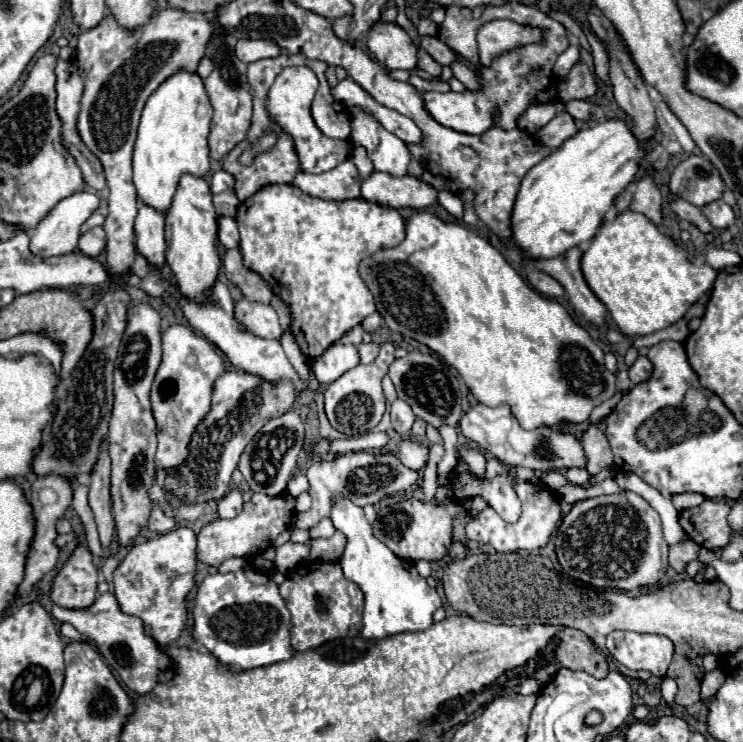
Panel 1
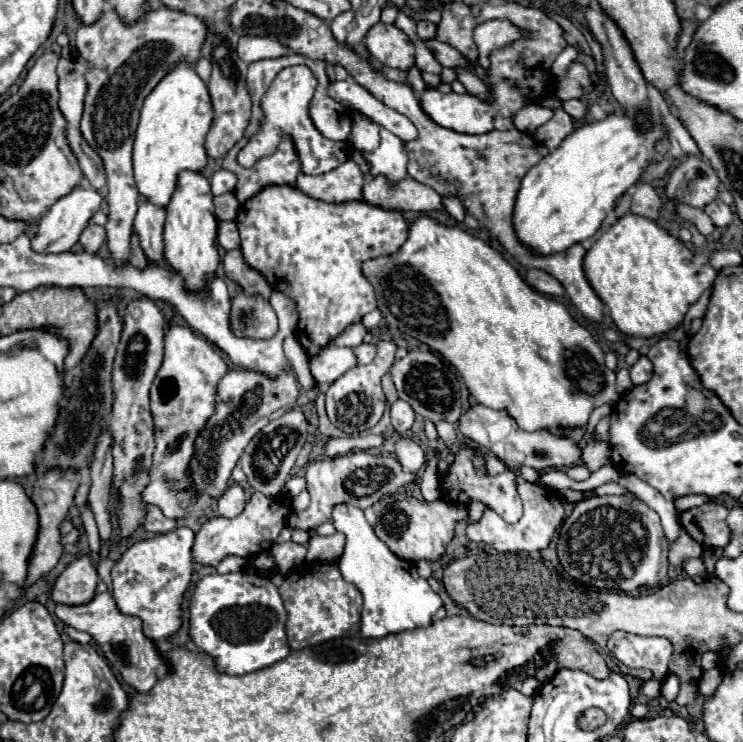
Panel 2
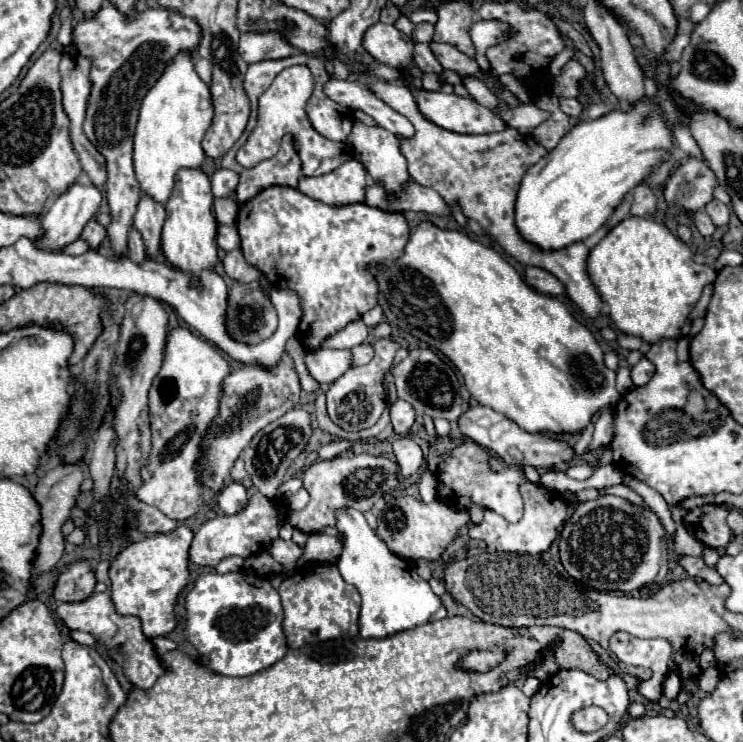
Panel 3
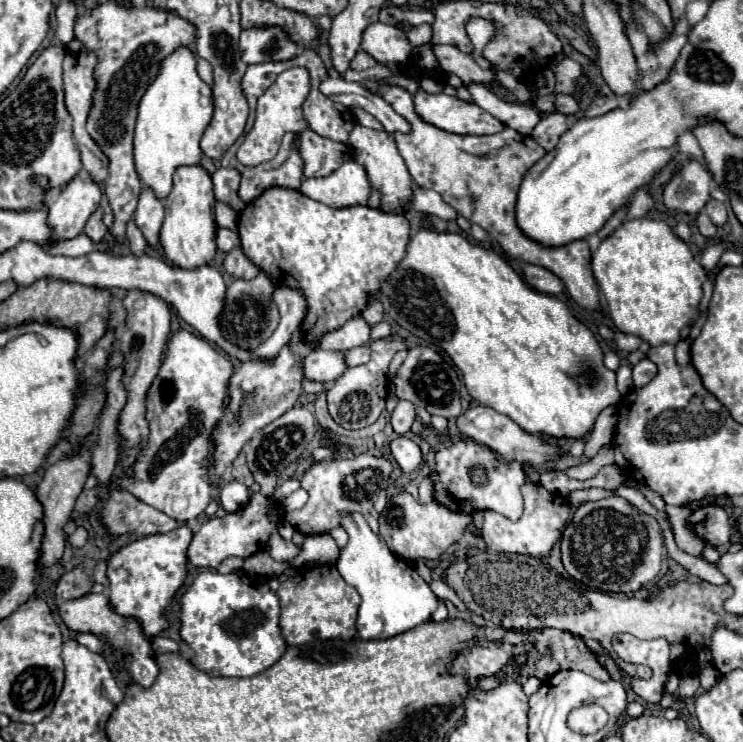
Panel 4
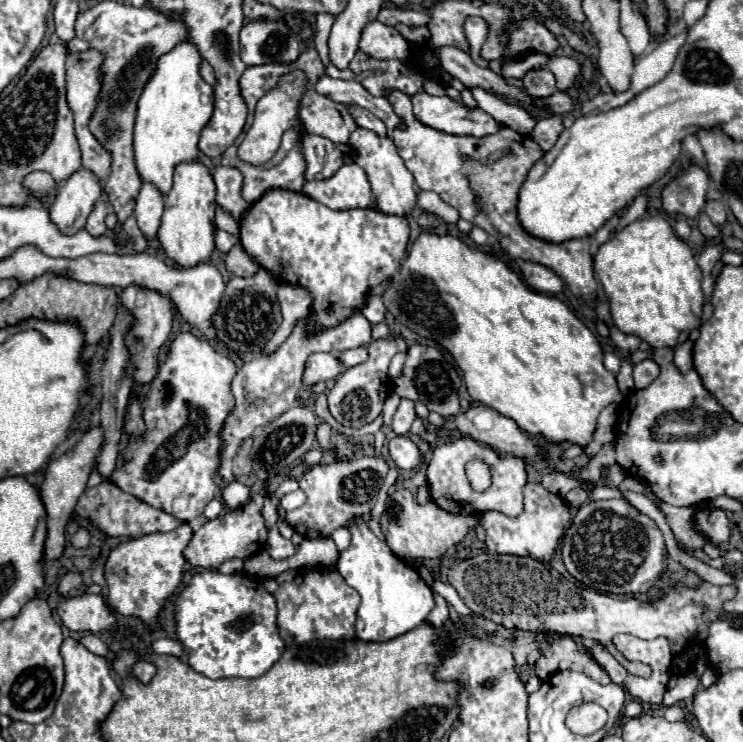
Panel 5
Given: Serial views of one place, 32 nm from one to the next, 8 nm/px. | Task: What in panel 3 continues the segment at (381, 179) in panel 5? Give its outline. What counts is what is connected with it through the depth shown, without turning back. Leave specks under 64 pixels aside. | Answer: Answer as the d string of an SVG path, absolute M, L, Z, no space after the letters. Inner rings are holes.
M356 118L354 126L352 126L352 132L348 136L348 144L354 148L360 162L366 166L366 172L370 174L370 178L372 180L382 180L384 188L390 192L390 196L400 192L402 184L406 180L410 180L408 170L406 170L404 154L400 152L400 140L392 132L388 132L388 130L384 130L380 126L366 126L364 122L360 122Z

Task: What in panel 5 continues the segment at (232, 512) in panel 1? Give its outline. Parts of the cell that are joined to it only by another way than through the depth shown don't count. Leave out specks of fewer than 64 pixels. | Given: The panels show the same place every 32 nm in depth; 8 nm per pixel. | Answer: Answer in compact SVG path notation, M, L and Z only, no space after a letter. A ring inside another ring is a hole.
M230 482L230 484L226 484L224 488L222 488L222 500L224 500L224 506L228 508L228 510L236 510L236 508L240 508L242 504L246 504L248 502L248 496L250 496L250 490L248 490L248 486L244 486L244 484L240 484L240 482Z

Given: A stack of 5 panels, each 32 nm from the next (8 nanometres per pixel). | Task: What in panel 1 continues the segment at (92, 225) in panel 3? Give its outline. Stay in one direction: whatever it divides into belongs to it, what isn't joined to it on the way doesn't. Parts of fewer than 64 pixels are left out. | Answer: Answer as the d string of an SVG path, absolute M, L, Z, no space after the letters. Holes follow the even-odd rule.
M100 226L88 230L88 232L80 238L78 248L80 248L80 252L84 252L86 256L96 256L96 258L98 258L98 256L102 254L102 250L106 248L106 232L104 232Z

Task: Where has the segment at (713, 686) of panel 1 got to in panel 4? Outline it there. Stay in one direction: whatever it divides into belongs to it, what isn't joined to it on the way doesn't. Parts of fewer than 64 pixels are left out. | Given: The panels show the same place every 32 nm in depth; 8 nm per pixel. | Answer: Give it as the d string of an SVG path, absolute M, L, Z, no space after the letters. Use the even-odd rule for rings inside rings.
M708 666L708 668L704 668L704 670L700 672L700 676L698 676L698 680L700 680L700 686L702 686L704 690L708 690L708 688L712 688L712 686L716 684L716 680L718 680L718 676L720 676L720 672L716 672L716 668L712 668L712 666Z

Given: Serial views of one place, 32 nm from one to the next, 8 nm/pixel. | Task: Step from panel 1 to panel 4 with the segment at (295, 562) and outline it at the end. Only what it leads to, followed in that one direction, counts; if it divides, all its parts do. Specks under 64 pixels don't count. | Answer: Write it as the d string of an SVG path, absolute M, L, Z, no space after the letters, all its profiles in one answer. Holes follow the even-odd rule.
M276 533L268 542L268 552L278 562L292 562L300 554L300 548L294 542L282 540L279 533Z

